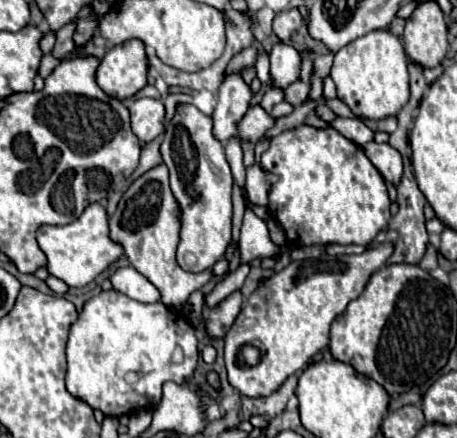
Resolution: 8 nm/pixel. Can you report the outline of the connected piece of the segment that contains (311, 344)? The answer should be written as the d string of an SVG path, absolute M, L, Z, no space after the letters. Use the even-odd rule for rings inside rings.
M385 241L361 255L323 255L315 261L291 261L283 271L265 279L253 295L245 299L239 317L225 335L225 363L231 365L227 367L229 383L247 397L261 397L277 391L289 375L309 361L309 357L329 345L329 327L333 319L363 291L369 277L383 267L391 253L391 243ZM245 343L261 351L261 359L253 367L245 365L241 359L241 347Z

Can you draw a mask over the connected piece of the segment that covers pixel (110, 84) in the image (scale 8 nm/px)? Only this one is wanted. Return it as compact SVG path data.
M129 39L105 53L97 67L97 85L115 99L133 97L147 85L147 55L139 39Z

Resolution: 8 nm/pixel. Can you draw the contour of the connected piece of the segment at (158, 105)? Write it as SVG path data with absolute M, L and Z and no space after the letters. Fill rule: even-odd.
M135 99L129 107L131 111L131 127L133 133L143 141L153 141L163 133L165 125L165 105L161 99Z

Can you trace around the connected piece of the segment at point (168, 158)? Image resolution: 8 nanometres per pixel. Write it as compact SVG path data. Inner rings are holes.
M179 105L161 143L161 157L171 175L171 191L179 205L179 245L177 265L191 273L211 269L223 259L231 241L231 189L233 175L225 149L213 135L211 117L193 105Z

